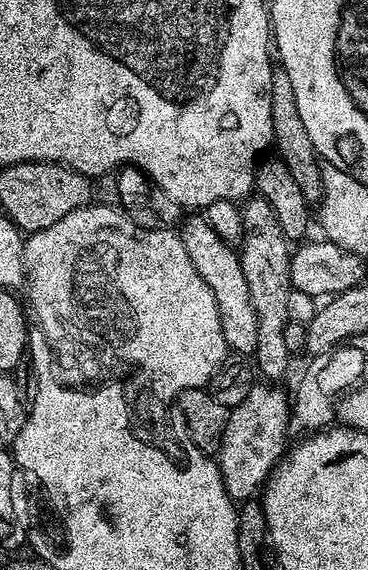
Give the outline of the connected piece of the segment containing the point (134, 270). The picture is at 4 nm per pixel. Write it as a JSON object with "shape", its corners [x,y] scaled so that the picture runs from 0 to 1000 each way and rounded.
{"shape":[[[247,356],[228,361],[226,367],[209,367],[196,370],[185,377],[174,377],[174,384],[163,384],[158,391],[141,391],[141,398],[120,398],[114,405],[98,405],[95,409],[79,411],[68,418],[60,433],[60,460],[71,470],[71,484],[65,488],[65,507],[82,512],[82,535],[79,540],[87,544],[87,556],[98,561],[101,575],[114,579],[122,591],[190,591],[190,598],[234,598],[234,605],[299,605],[299,612],[321,612],[321,619],[332,619],[332,626],[353,626],[353,633],[364,633],[364,640],[386,640],[386,704],[364,704],[364,725],[375,725],[375,754],[372,758],[386,763],[397,763],[405,753],[429,753],[440,746],[440,737],[451,732],[451,716],[465,716],[467,705],[484,698],[500,686],[514,682],[546,682],[568,677],[576,658],[603,640],[603,632],[620,625],[620,614],[614,611],[614,596],[609,595],[609,581],[598,574],[598,546],[587,539],[587,525],[576,518],[576,511],[565,511],[565,496],[554,496],[554,489],[543,489],[543,482],[533,475],[533,468],[522,468],[522,454],[511,454],[511,440],[500,440],[500,426],[495,425],[492,414],[481,407],[465,405],[451,398],[416,398],[418,402],[383,402],[375,396],[378,389],[361,381],[345,381],[329,367],[307,360],[283,360],[274,356]]]}

